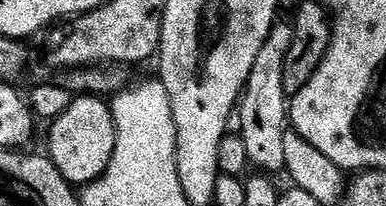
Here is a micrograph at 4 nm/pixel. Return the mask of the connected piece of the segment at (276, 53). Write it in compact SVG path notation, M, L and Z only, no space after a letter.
M276 23L272 28L265 46L261 46L261 54L257 54L257 62L253 62L253 70L249 70L247 84L243 87L243 95L237 105L241 114L241 130L238 134L245 142L248 161L255 164L260 173L276 174L285 169L285 134L289 131L287 124L287 104L289 97L285 94L283 71L285 70L285 54L289 54L289 46L293 44L293 27L290 23Z

